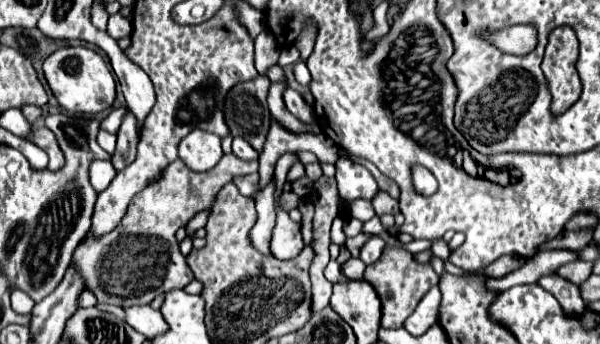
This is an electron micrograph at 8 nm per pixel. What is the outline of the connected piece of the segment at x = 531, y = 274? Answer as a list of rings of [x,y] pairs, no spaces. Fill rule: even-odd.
[[[539,251],[517,271],[505,275],[503,279],[489,279],[489,281],[485,281],[485,285],[489,287],[489,291],[493,291],[493,289],[505,291],[507,287],[513,287],[513,285],[537,283],[539,277],[551,275],[557,267],[561,267],[569,261],[577,261],[577,259],[579,259],[579,251]]]

